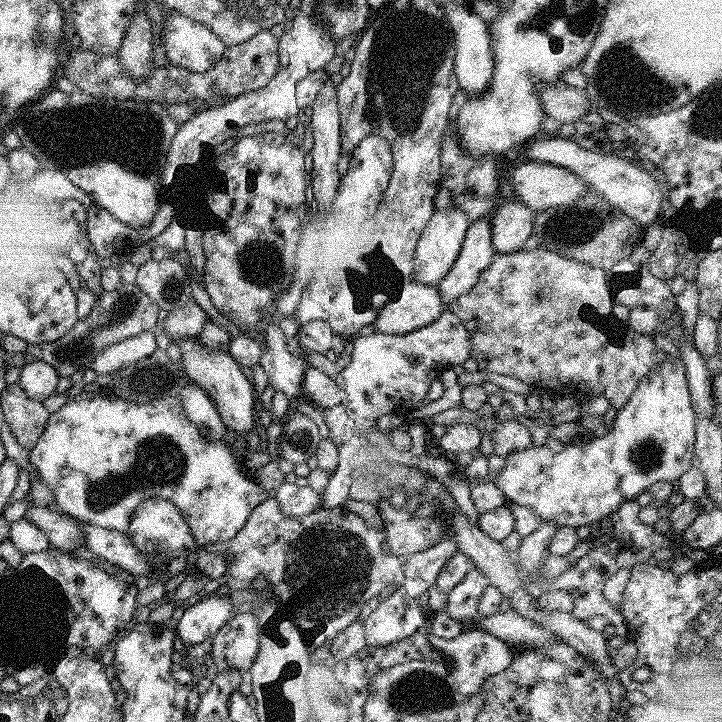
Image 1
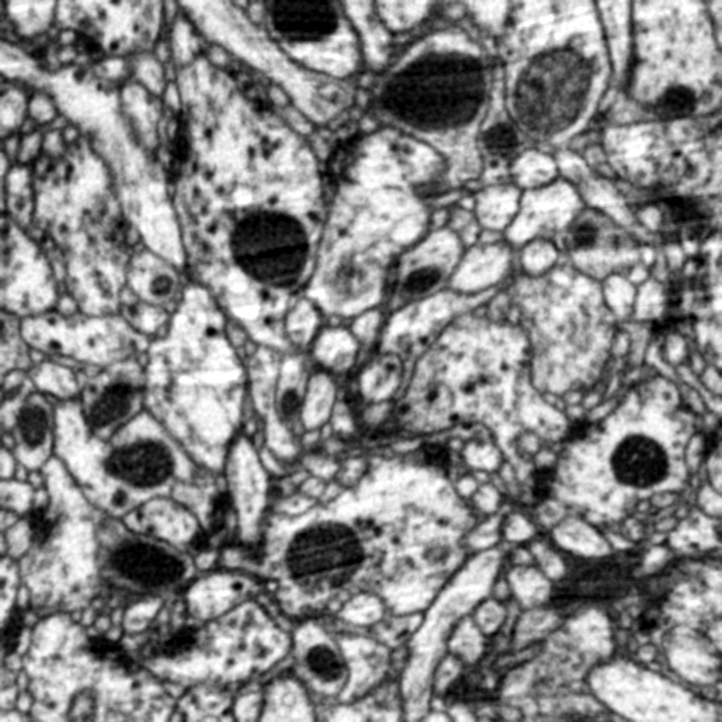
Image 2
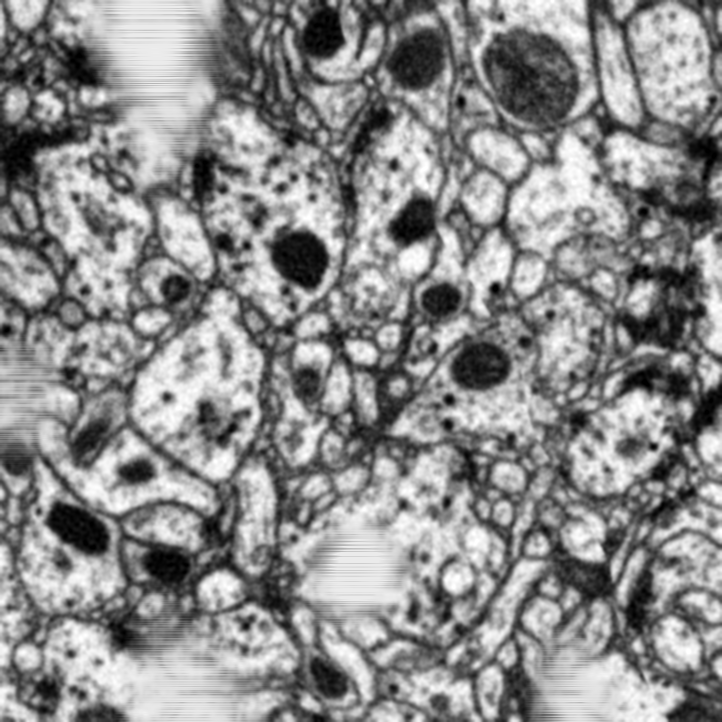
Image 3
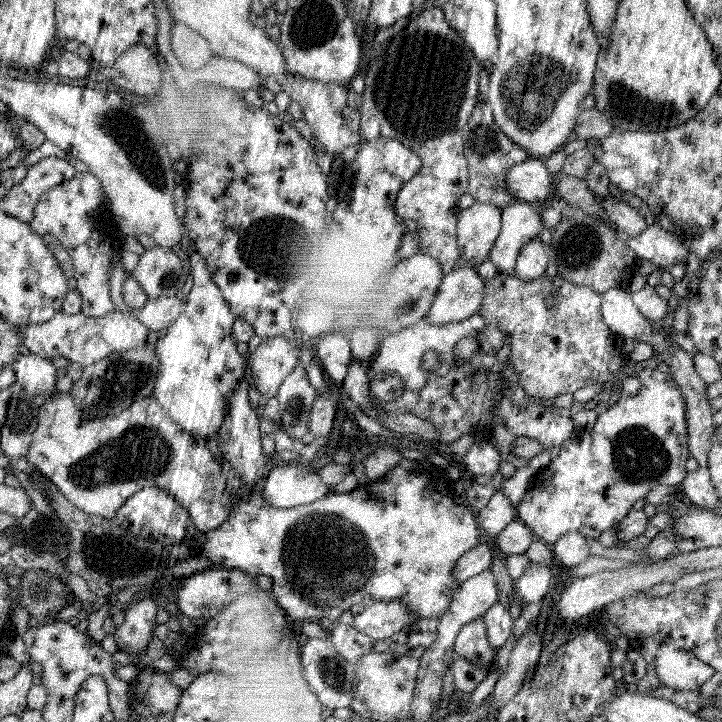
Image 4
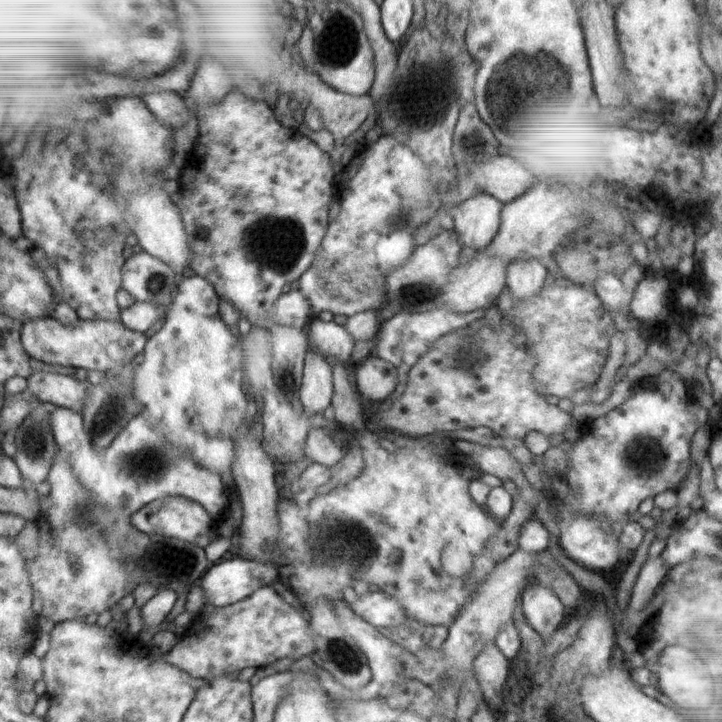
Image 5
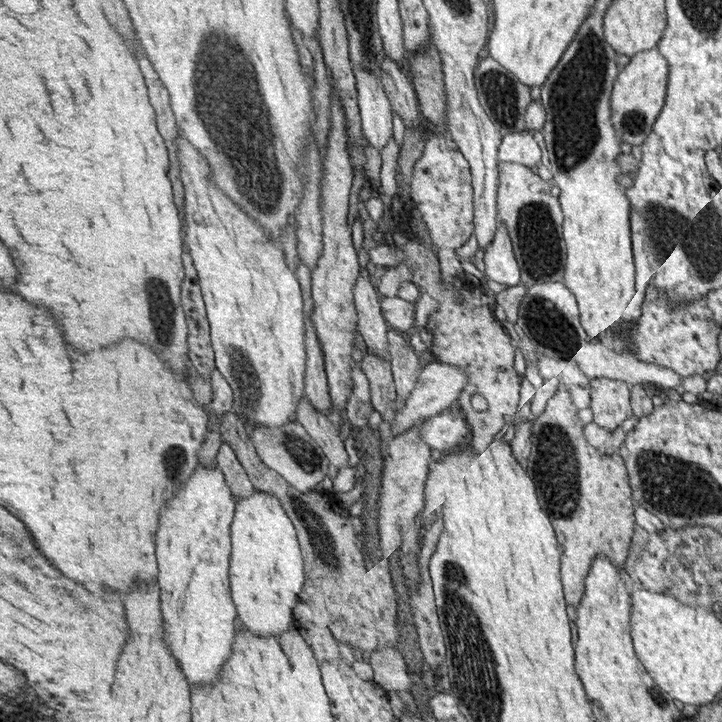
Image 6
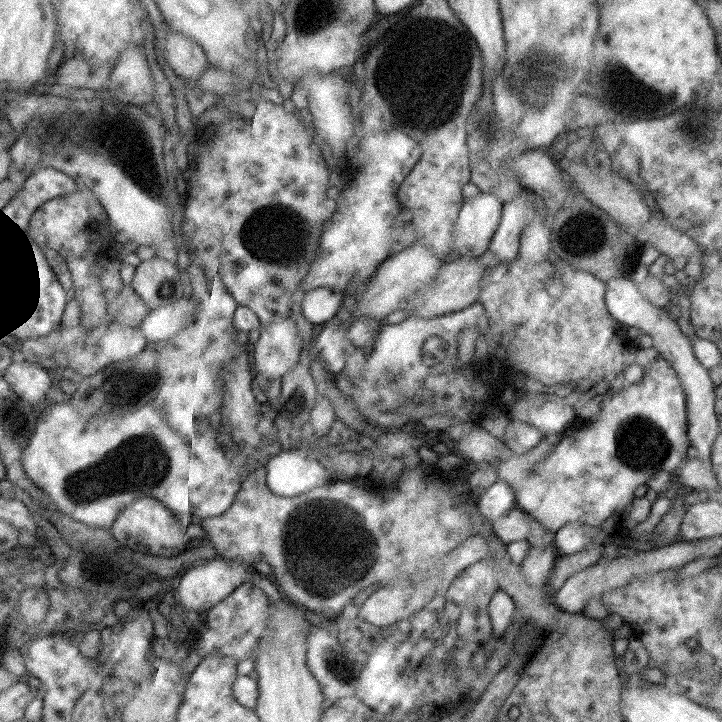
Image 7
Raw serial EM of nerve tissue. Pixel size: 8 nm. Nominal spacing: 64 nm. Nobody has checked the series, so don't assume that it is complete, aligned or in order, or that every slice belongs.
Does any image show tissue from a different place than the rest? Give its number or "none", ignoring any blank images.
6

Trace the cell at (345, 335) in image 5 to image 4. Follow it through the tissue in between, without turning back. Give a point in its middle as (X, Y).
(335, 354)

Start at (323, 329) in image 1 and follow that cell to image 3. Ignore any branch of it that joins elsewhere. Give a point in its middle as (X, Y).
(314, 325)

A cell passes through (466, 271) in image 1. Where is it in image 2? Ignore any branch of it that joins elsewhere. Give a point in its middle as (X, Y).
(546, 211)

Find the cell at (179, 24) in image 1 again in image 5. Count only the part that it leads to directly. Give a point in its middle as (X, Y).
(213, 84)

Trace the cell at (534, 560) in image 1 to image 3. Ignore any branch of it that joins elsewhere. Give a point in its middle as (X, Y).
(539, 617)

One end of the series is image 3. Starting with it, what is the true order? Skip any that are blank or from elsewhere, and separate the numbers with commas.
3, 5, 2, 4, 7, 1

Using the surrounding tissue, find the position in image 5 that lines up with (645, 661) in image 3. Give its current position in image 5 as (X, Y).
(654, 693)

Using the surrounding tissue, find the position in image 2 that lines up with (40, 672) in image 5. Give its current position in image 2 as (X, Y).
(22, 669)

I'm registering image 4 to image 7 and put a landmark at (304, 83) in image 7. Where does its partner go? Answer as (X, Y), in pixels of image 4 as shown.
(301, 95)

